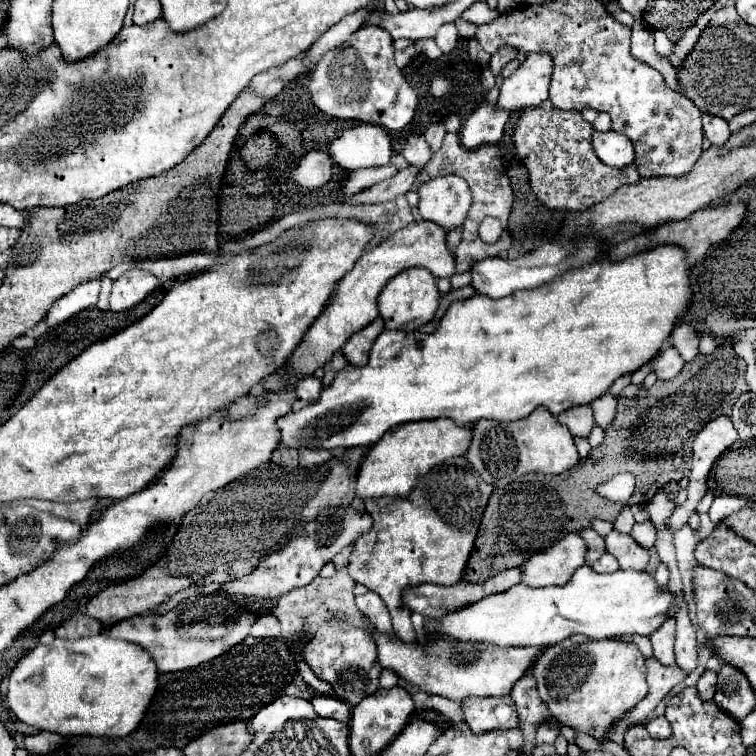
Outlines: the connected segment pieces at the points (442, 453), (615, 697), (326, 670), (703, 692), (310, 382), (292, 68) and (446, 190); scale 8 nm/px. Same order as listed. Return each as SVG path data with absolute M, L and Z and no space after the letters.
M419 420L411 424L401 424L399 428L391 428L379 444L375 444L369 454L361 462L361 470L357 474L355 492L357 496L407 496L411 488L415 488L417 480L427 474L435 464L463 456L471 444L471 426L457 426L453 420Z
M563 640L555 646L549 646L543 656L539 656L533 676L537 678L537 688L541 700L547 704L551 716L561 720L565 726L575 732L589 734L597 742L609 742L611 728L639 702L647 696L647 658L639 652L633 642L625 640L587 640L583 644L573 644L571 640Z
M331 618L327 624L323 624L313 640L303 648L303 656L315 676L331 684L333 694L349 706L357 706L365 696L379 688L379 674L383 668L377 660L375 640L371 640L367 630L357 628L341 618Z
M703 672L703 676L697 682L697 690L699 690L699 698L703 702L711 702L713 694L715 694L715 684L717 684L717 674L715 672Z
M307 376L307 378L299 380L299 384L297 384L297 388L295 388L297 400L295 400L295 408L293 408L293 410L301 410L303 406L309 406L309 404L317 402L321 390L323 390L323 384L321 384L321 380L315 378L315 376Z
M299 54L297 58L291 58L289 62L277 66L277 68L271 68L267 72L261 72L259 76L255 76L249 84L251 90L267 96L267 98L273 98L281 92L281 88L285 84L289 84L291 80L295 80L299 74L303 74L307 68L305 68L305 62L303 62L303 54Z
M459 176L431 178L419 188L419 212L423 220L435 222L445 232L463 226L471 208L471 190Z

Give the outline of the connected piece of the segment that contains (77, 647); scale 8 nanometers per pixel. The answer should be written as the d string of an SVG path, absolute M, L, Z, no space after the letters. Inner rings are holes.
M95 634L79 640L55 638L51 644L37 644L27 658L19 660L9 686L9 706L15 716L39 730L57 732L61 736L107 736L125 738L137 730L143 714L147 712L153 694L157 690L157 666L151 652L139 644L127 640L115 640L109 634Z

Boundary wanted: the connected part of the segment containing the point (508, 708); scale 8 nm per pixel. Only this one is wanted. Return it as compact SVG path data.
M509 696L503 698L471 698L463 702L467 726L473 734L485 734L499 728L517 728L515 704Z

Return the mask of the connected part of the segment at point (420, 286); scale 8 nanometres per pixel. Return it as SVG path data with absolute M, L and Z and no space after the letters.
M423 268L403 270L381 290L381 296L377 298L377 306L379 306L379 316L383 318L387 330L405 330L405 332L417 330L419 326L427 324L433 318L439 306L437 280L431 276L431 272Z

